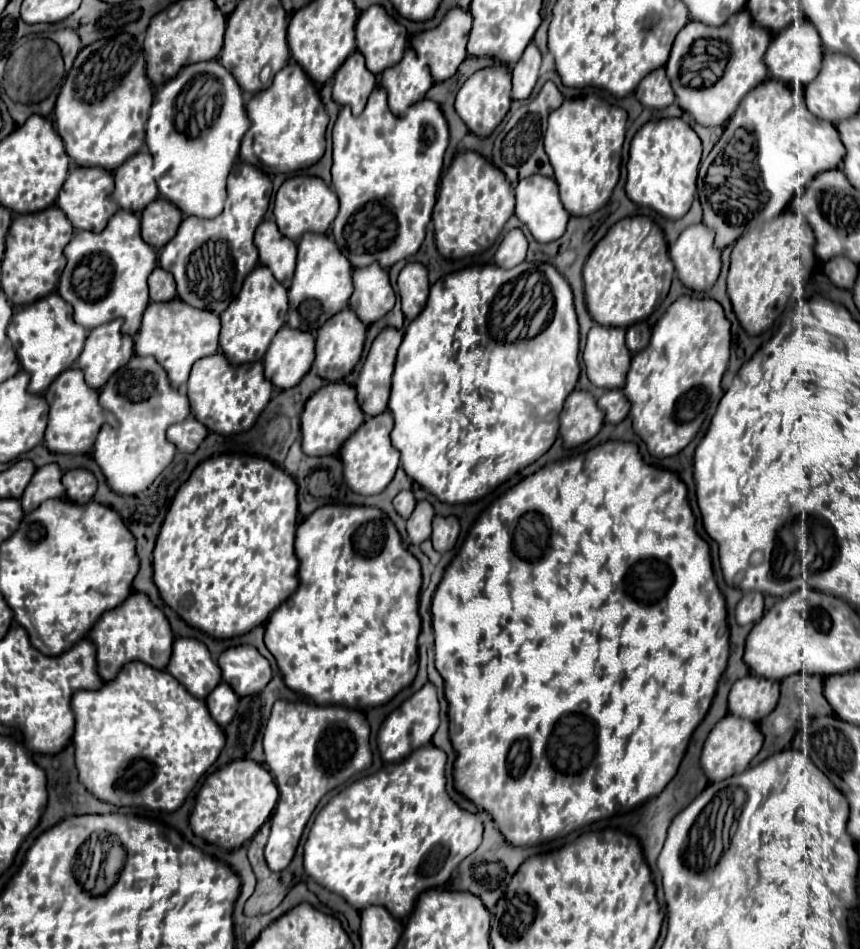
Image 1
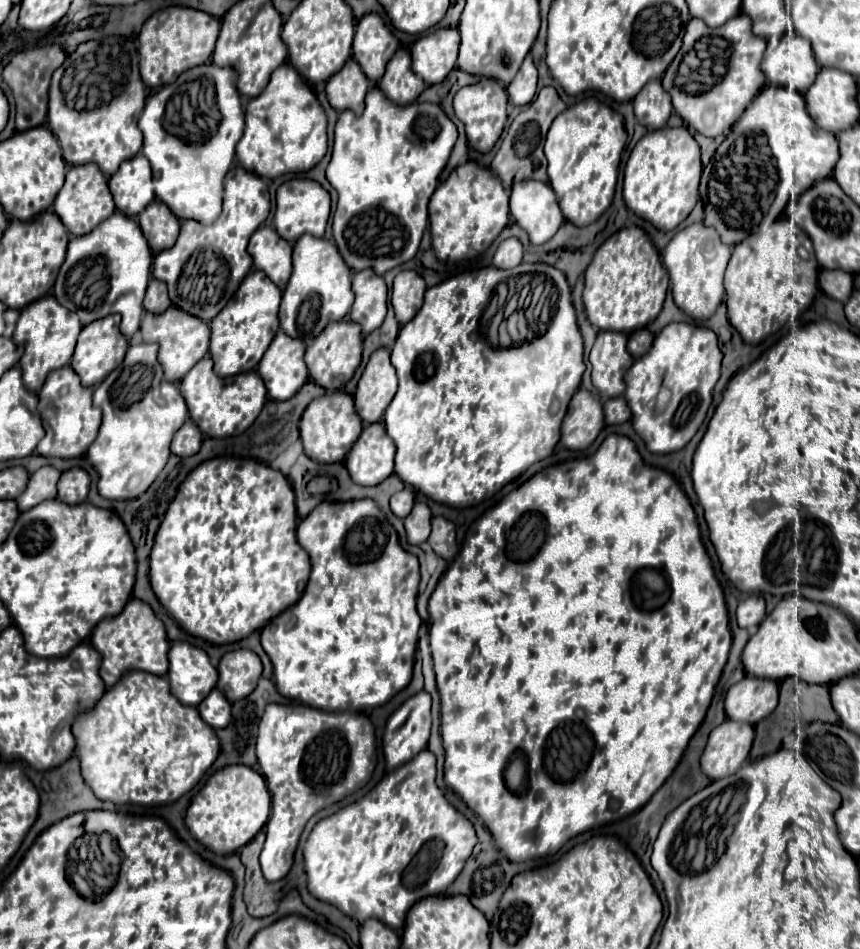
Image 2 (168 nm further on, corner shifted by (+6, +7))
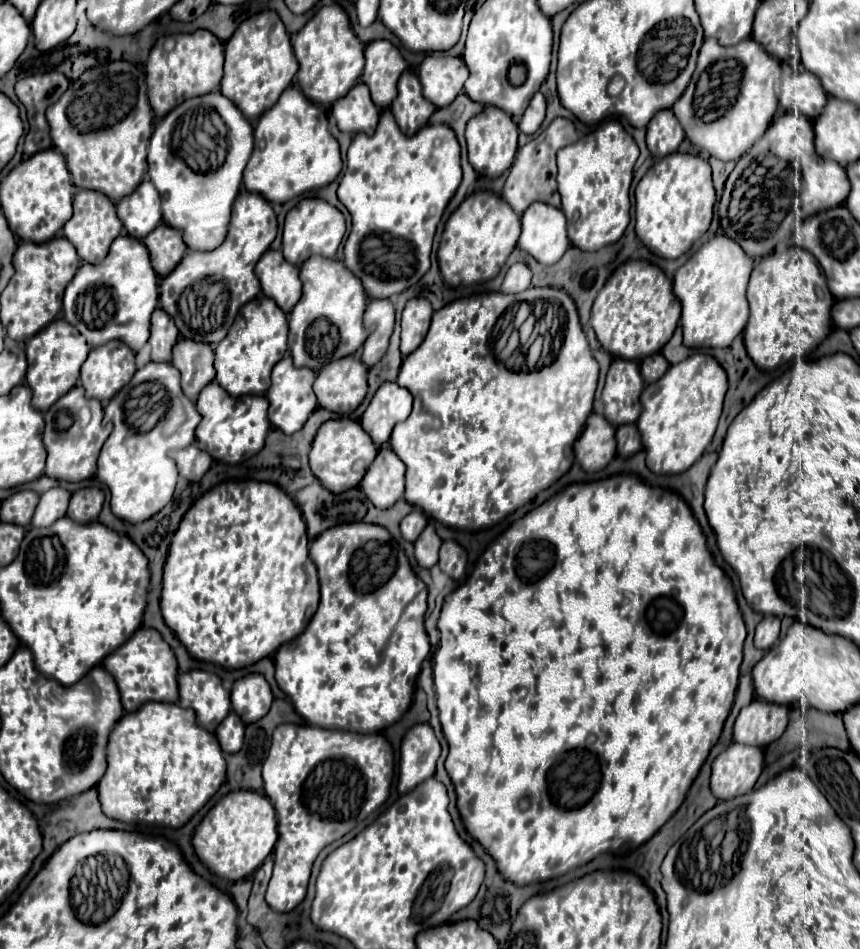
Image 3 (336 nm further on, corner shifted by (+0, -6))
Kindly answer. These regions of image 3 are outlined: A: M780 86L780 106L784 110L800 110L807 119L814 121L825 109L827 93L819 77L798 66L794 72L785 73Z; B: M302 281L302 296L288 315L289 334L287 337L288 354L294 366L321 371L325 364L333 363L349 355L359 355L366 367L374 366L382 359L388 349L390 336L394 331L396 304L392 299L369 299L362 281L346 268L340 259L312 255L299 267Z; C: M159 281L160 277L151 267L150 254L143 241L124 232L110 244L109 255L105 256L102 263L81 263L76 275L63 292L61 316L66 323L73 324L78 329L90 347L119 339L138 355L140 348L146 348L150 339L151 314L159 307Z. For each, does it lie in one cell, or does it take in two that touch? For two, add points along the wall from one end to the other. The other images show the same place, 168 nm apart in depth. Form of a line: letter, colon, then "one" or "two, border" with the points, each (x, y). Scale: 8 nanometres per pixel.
A: one
B: two, border (368, 298), (362, 314), (366, 337), (359, 353)
C: one

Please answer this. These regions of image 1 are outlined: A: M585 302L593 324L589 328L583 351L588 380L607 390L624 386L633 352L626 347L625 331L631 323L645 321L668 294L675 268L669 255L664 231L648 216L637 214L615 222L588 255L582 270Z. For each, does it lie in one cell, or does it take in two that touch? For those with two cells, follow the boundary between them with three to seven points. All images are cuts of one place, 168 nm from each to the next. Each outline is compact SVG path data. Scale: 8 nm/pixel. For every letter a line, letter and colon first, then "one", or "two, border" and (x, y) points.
A: two, border (593, 321), (604, 325), (616, 325), (623, 330)

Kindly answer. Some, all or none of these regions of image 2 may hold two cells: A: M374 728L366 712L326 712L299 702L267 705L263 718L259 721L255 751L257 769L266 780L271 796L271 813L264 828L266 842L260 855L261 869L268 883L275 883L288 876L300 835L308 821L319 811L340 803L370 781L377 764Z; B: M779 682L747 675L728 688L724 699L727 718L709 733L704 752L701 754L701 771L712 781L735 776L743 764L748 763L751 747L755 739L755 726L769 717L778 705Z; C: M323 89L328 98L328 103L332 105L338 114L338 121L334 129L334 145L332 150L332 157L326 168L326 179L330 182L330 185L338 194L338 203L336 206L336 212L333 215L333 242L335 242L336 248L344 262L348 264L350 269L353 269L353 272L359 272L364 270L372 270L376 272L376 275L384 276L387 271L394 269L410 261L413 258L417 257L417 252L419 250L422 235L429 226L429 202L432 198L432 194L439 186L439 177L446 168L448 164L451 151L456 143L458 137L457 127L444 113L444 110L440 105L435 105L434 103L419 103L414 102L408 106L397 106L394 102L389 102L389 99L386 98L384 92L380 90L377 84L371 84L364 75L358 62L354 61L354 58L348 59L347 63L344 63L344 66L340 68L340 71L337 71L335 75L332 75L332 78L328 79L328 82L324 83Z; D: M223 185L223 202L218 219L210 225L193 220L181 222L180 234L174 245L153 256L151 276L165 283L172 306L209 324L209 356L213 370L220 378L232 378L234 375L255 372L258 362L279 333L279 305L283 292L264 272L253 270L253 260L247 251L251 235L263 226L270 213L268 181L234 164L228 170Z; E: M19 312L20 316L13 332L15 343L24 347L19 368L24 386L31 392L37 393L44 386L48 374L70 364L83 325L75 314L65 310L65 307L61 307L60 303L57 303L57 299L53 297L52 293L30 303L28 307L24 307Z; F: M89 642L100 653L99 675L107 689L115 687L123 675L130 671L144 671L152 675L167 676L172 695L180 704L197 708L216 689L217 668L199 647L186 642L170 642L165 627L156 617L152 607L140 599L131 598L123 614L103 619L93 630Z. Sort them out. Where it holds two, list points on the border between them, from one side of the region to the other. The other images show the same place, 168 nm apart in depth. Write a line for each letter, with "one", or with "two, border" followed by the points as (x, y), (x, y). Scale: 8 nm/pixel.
A: one
B: two, border (727, 718), (748, 722), (753, 727)
C: two, border (371, 84), (366, 91), (364, 108), (359, 114), (349, 109), (343, 110), (339, 114)
D: two, border (252, 269), (239, 283), (223, 309), (208, 323)
E: one
F: two, border (171, 642), (167, 653), (167, 675)

